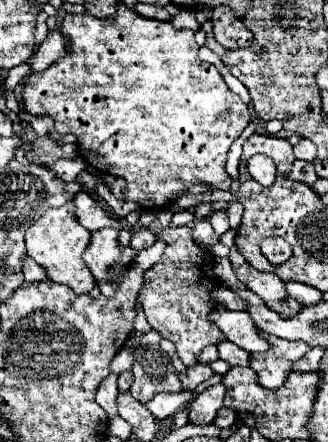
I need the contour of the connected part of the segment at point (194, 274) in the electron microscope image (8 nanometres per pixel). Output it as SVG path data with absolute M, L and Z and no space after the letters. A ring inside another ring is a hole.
M187 226L167 227L156 239L164 239L166 248L154 267L146 271L146 283L140 291L140 303L146 319L164 339L176 345L178 357L186 367L198 363L198 355L208 345L220 345L226 341L224 333L210 321L210 313L218 309L212 301L212 289L216 287L216 275L212 271L210 255L204 253L192 238L192 229Z

